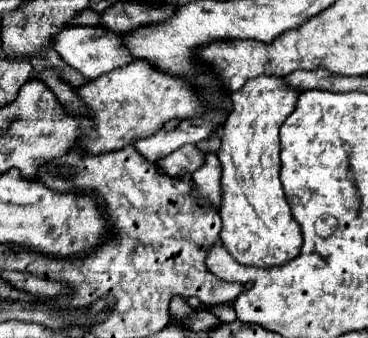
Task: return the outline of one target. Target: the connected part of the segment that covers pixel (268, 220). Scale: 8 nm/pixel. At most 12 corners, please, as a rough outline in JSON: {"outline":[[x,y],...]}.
{"outline":[[298,87],[232,93],[218,159],[222,231],[244,265],[302,247],[280,183],[278,129]]}

